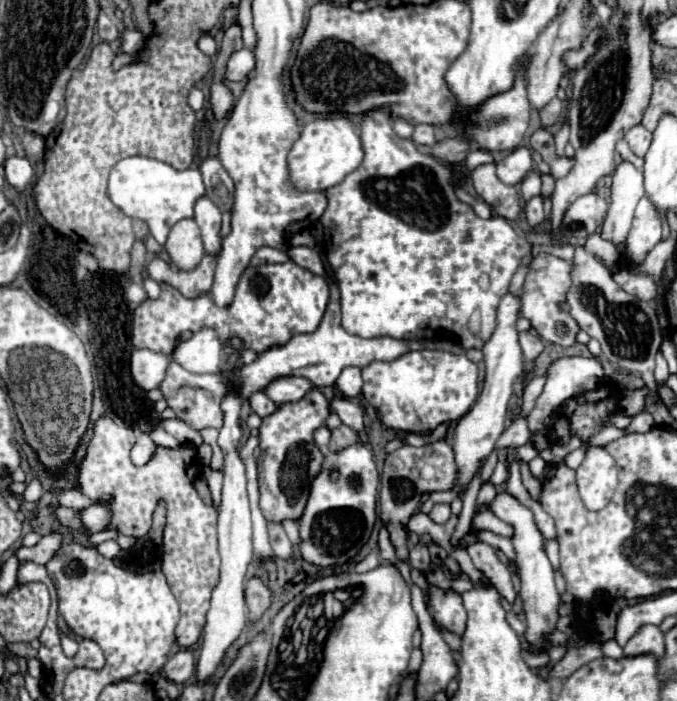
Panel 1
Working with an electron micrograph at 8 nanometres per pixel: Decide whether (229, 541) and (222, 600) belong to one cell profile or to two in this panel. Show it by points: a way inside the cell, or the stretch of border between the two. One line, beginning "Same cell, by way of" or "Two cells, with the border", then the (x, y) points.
Same cell, by way of (234, 570)

